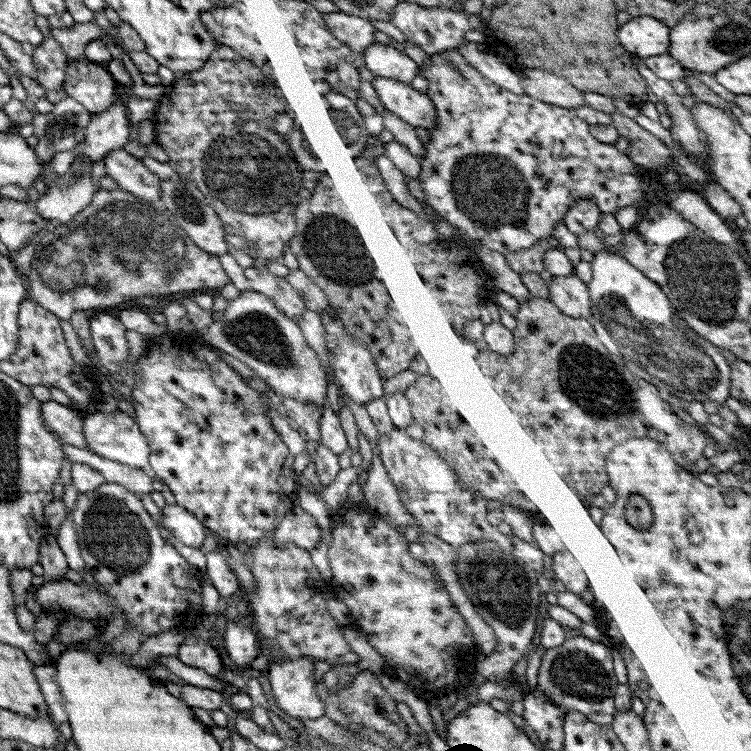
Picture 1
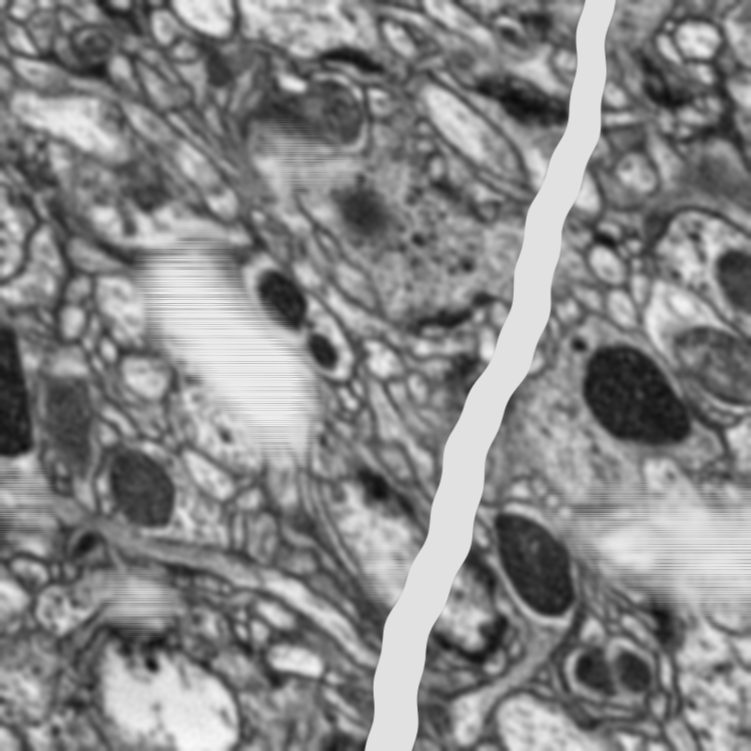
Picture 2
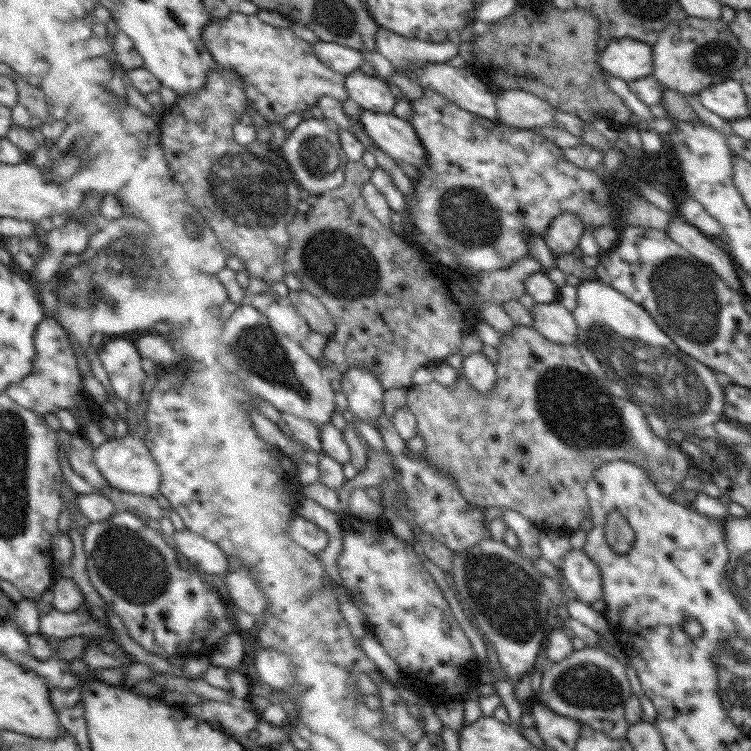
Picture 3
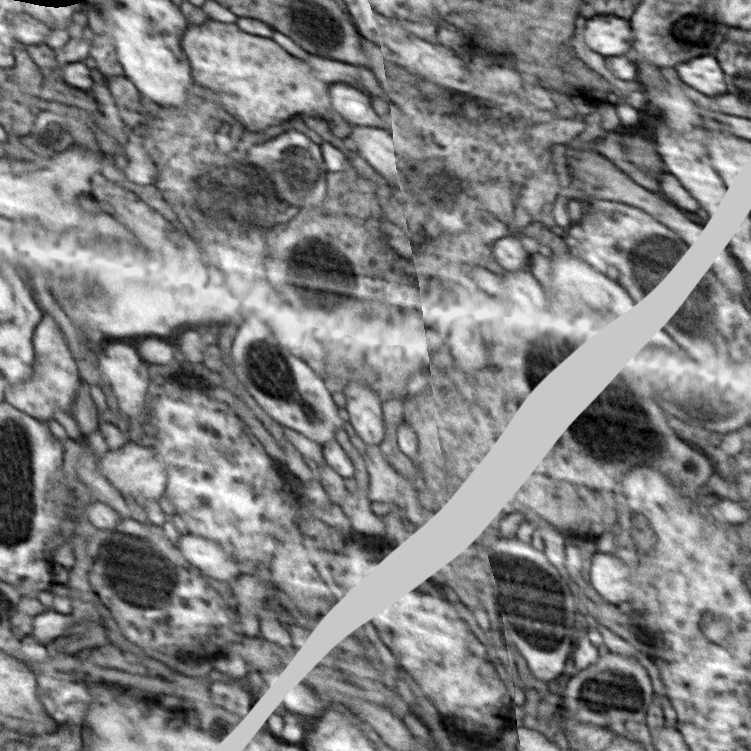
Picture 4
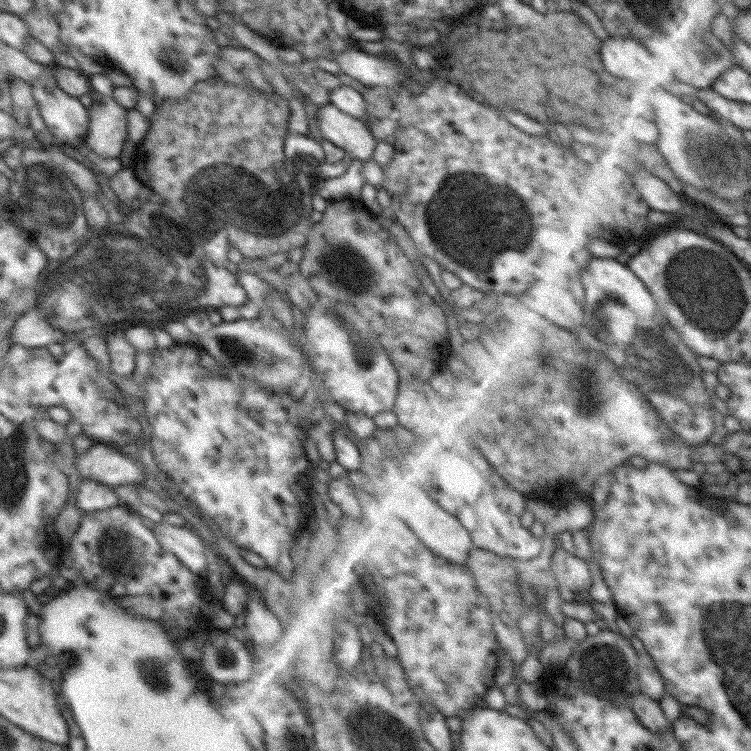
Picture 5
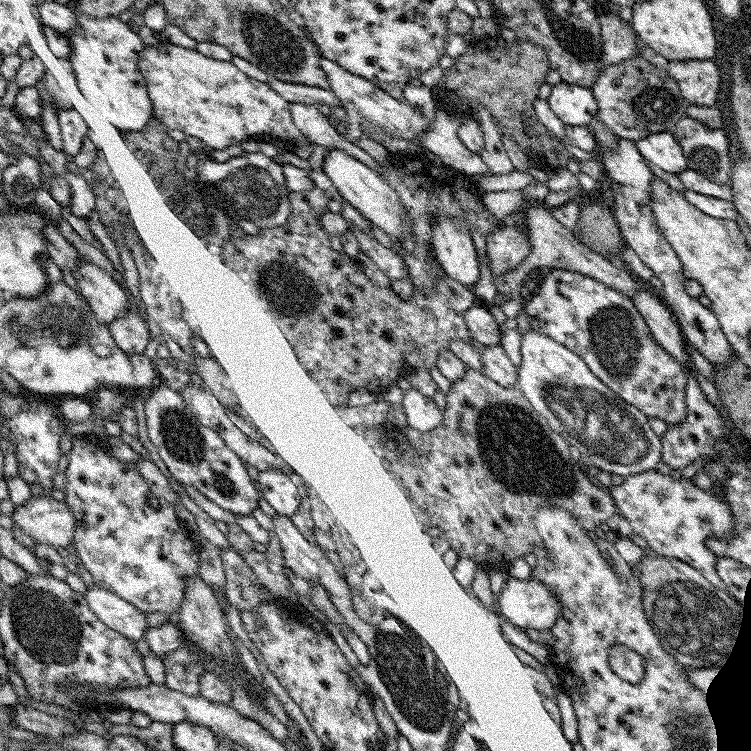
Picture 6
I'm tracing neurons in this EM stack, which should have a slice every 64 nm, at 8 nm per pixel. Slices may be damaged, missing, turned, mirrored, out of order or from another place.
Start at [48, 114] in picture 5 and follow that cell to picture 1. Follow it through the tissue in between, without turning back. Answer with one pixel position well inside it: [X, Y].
[92, 85]

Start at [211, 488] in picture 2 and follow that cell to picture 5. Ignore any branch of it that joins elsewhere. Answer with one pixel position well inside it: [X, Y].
[187, 547]

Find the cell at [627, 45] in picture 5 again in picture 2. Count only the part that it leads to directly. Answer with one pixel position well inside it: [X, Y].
[699, 40]

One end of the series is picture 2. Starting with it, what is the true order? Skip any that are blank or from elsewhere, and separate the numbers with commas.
2, 6, 4, 3, 1, 5

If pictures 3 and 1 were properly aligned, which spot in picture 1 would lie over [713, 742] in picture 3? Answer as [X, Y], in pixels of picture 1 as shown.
[733, 716]

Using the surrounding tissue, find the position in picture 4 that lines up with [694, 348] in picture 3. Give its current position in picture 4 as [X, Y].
[693, 347]

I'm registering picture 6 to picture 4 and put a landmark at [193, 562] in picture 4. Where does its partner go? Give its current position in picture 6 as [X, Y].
[97, 617]

